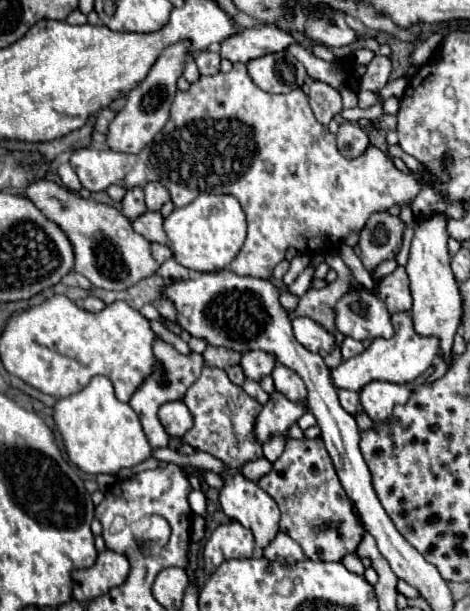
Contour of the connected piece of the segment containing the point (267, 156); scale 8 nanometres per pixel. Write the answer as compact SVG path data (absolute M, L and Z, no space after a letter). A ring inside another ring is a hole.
M234 63L230 73L210 77L202 75L188 91L176 91L168 123L138 155L84 147L72 153L70 163L82 187L90 193L104 191L110 185L126 187L126 175L136 167L136 163L142 163L142 185L160 181L170 191L176 207L188 205L202 193L234 195L246 213L248 237L228 269L236 275L252 275L260 279L272 275L272 269L284 259L288 247L294 247L302 255L330 251L340 243L340 239L346 239L352 231L360 231L372 213L386 211L392 205L410 203L422 187L418 177L398 171L386 153L372 145L356 159L340 155L336 135L316 121L308 105L308 95L302 89L294 89L286 95L266 93L250 79L246 63Z

